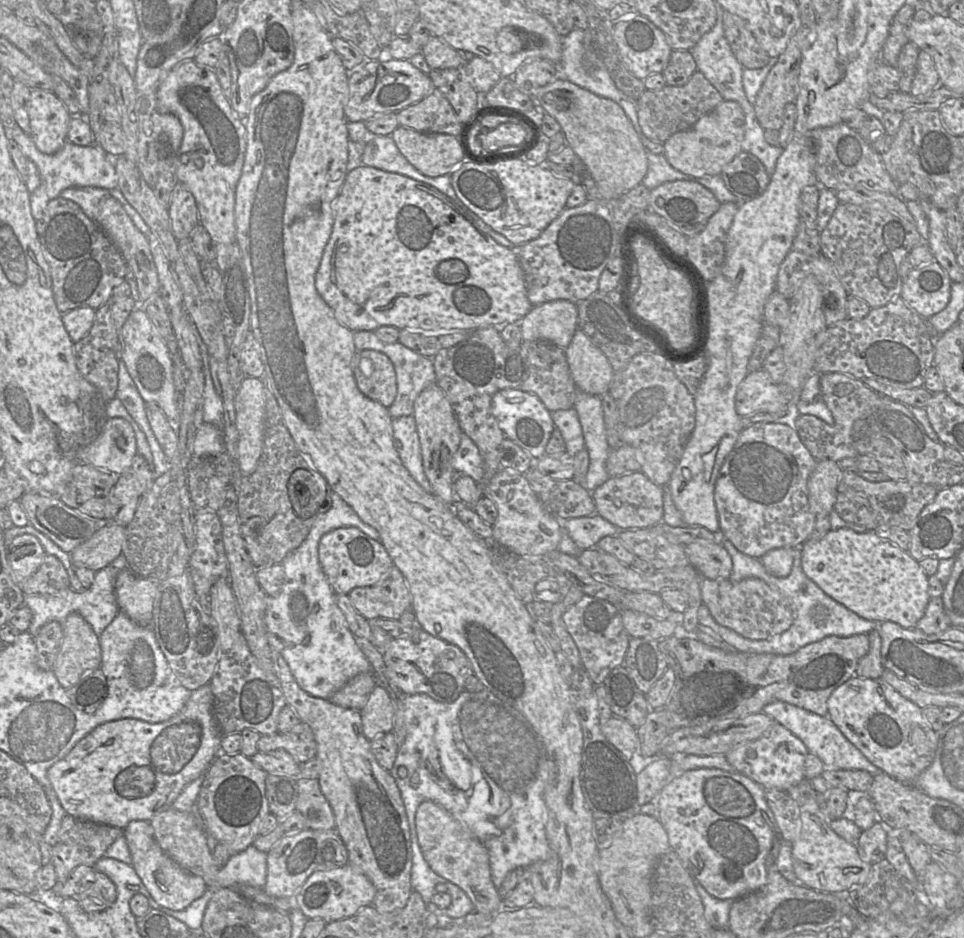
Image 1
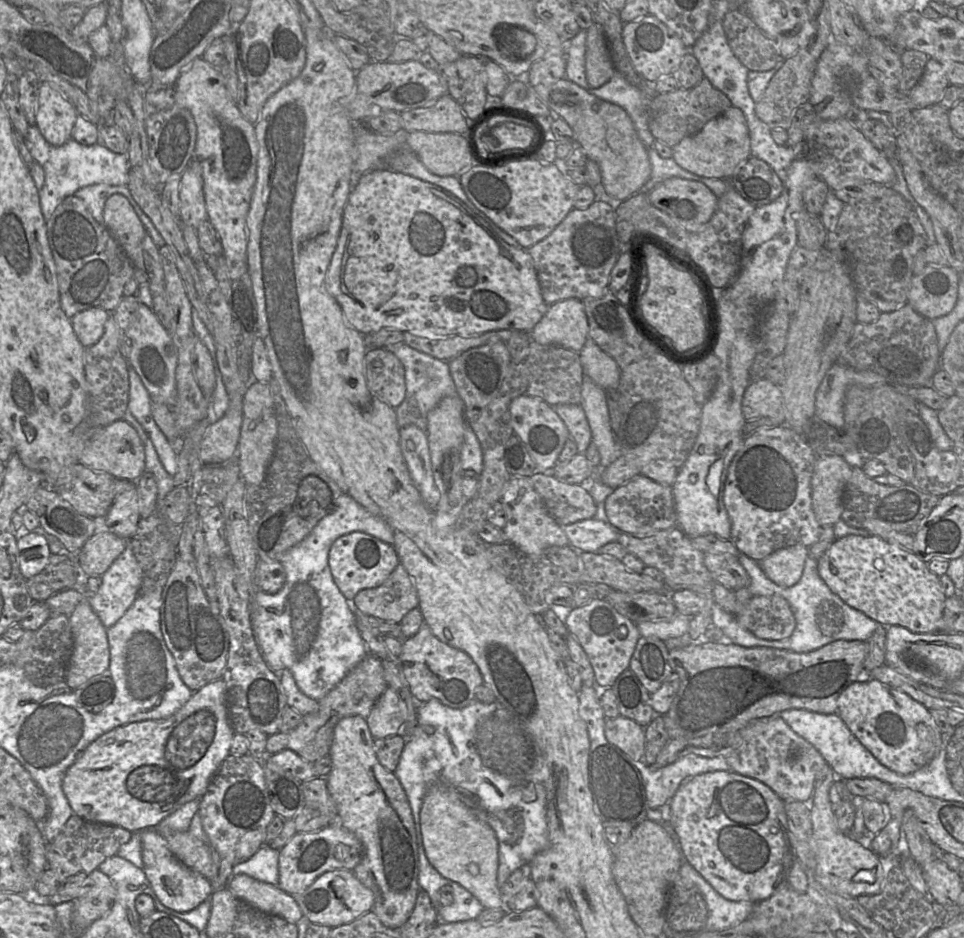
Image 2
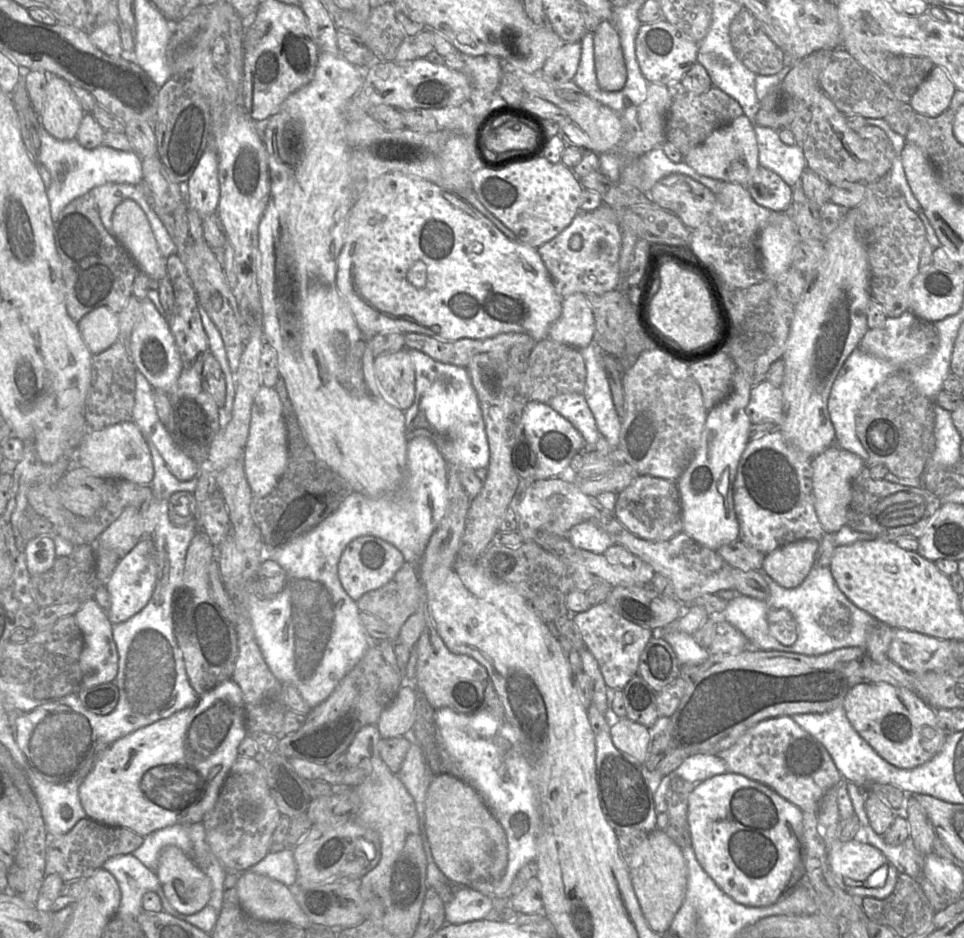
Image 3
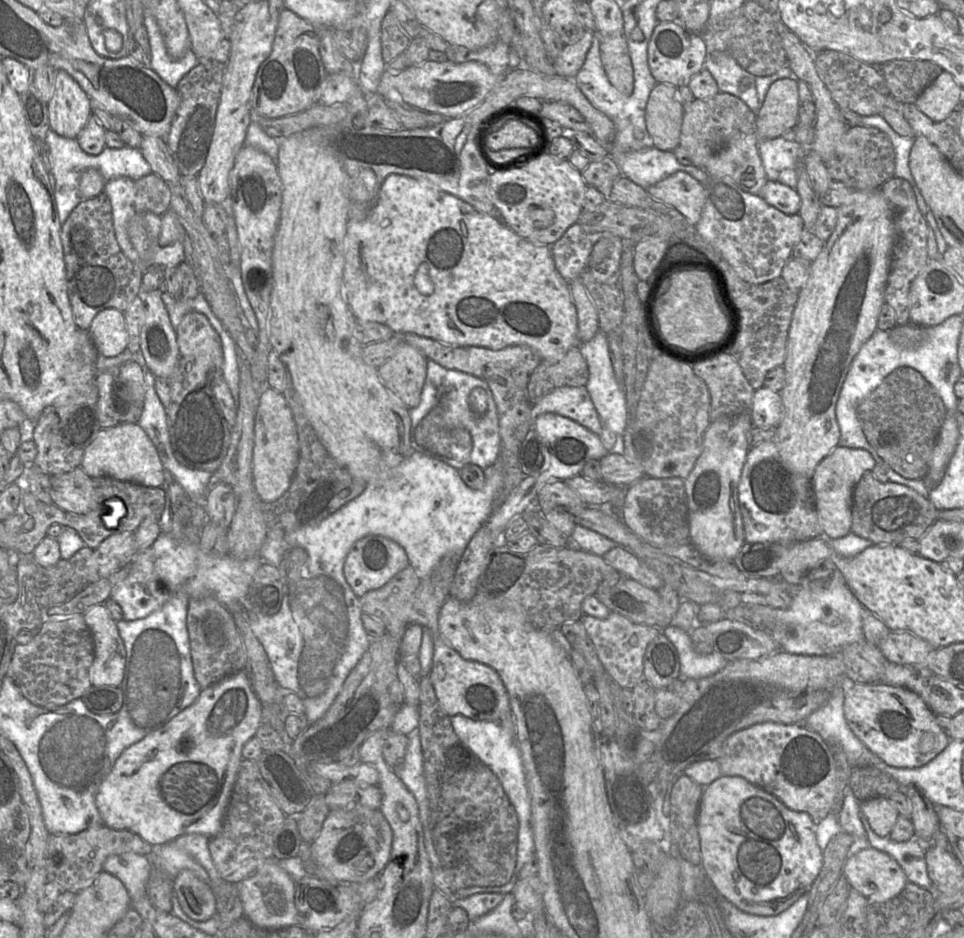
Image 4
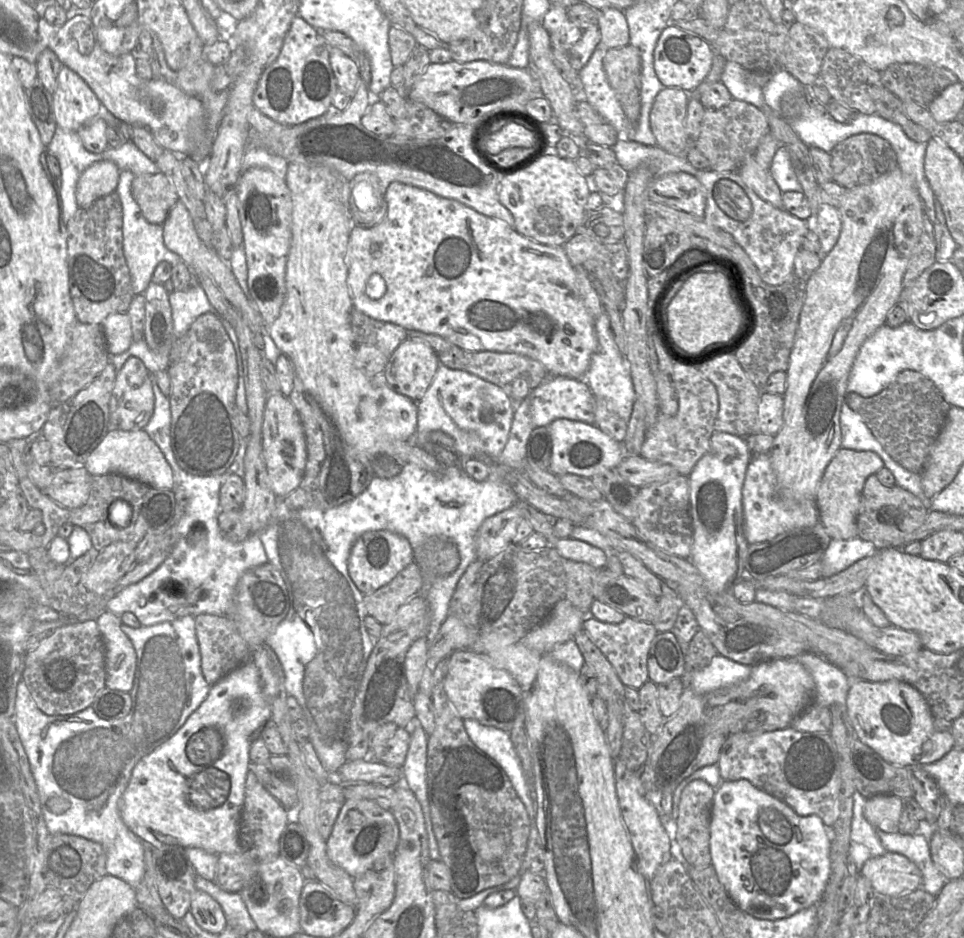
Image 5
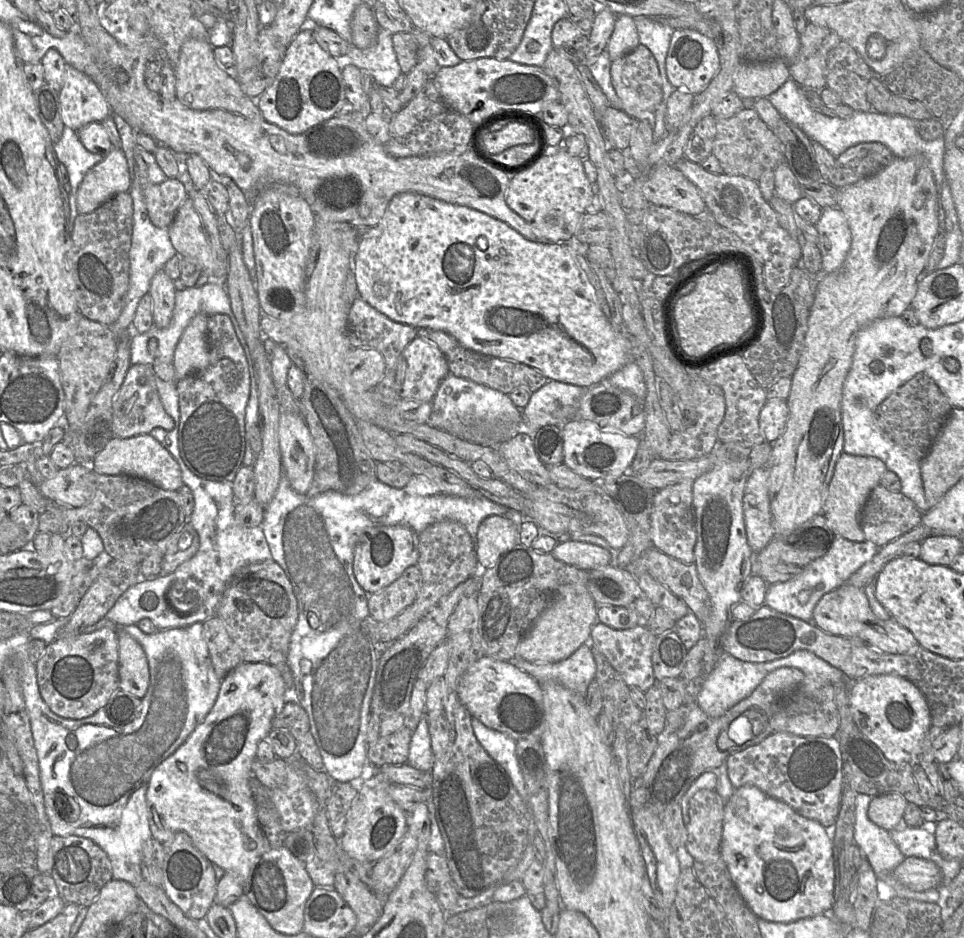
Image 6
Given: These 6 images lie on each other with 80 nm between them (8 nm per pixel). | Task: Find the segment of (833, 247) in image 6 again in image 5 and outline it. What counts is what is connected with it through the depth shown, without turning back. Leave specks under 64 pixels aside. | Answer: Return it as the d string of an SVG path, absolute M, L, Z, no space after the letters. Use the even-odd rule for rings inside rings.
M821 204L817 214L808 220L818 235L821 248L820 256L826 256L835 246L841 232L841 218L837 207Z

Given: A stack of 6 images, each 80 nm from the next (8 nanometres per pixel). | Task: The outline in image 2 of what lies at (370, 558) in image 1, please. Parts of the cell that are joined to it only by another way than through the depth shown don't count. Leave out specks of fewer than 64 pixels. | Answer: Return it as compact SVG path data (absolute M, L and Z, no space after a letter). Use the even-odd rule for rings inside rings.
M358 531L337 538L328 553L328 565L333 580L348 601L352 601L356 594L363 589L380 586L398 564L398 555L391 544Z

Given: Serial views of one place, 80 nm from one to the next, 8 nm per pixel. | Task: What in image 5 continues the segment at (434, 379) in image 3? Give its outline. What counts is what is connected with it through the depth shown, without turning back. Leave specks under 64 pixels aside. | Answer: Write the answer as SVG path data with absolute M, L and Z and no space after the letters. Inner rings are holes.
M440 362L440 364L437 368L437 371L436 371L427 391L425 392L424 396L417 402L417 408L418 408L417 428L414 433L414 436L412 437L412 441L415 445L424 449L424 444L432 442L431 440L429 440L429 434L432 431L439 430L439 431L443 431L444 433L450 435L454 439L454 447L452 450L461 459L481 458L481 457L489 457L489 459L496 459L500 455L500 453L502 452L502 450L504 449L504 447L507 443L511 425L512 425L513 418L514 418L515 403L516 402L511 398L507 389L500 387L496 384L493 384L489 381L486 381L486 380L484 380L474 374L471 374L467 371L448 368Z

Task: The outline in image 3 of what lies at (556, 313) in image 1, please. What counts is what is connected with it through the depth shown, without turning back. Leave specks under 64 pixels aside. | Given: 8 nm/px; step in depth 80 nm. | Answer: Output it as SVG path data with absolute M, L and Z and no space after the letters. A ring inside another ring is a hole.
M577 292L562 299L561 315L551 324L548 338L581 349L593 341L594 331L594 316L587 296Z

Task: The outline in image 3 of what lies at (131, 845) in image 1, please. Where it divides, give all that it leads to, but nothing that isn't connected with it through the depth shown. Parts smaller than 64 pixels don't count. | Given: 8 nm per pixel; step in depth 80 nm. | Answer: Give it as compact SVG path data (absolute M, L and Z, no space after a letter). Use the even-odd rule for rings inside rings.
M167 846L162 849L155 874L161 884L163 893L172 907L178 912L192 915L209 904L212 885L209 877L187 854L176 846Z

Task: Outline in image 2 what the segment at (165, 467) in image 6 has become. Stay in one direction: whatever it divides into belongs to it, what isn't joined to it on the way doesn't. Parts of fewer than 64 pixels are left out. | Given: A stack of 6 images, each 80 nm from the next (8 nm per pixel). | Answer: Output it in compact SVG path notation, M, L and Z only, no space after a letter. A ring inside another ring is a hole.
M124 420L115 421L96 432L81 452L79 463L96 472L133 482L146 470L143 443L136 430Z

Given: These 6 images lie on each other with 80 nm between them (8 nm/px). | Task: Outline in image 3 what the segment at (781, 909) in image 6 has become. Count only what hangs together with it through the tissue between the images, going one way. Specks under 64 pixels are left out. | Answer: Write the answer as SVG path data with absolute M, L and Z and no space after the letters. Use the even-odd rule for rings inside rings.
M732 772L716 775L700 782L689 794L687 819L691 847L697 861L717 886L734 901L740 904L753 907L770 906L775 904L783 897L791 894L805 876L805 868L802 861L803 812L777 794L774 790L760 782Z

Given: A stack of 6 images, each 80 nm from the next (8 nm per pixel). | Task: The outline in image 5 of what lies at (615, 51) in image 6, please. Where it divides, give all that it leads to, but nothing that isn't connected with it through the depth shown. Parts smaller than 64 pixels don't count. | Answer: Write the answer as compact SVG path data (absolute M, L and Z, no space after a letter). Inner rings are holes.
M614 8L599 11L597 26L601 33L600 43L607 50L629 45L629 28L623 11Z

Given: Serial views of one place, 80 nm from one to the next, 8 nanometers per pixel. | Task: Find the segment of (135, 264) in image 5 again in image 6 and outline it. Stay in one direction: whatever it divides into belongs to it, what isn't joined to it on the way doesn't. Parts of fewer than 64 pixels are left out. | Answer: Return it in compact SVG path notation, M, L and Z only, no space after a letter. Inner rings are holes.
M129 169L132 184L129 193L133 199L133 231L129 250L129 288L125 305L118 319L109 327L117 341L126 336L133 323L137 306L143 296L150 290L151 280L162 269L164 264L177 254L168 233L168 228L160 228L152 224L143 200L139 179L134 169Z

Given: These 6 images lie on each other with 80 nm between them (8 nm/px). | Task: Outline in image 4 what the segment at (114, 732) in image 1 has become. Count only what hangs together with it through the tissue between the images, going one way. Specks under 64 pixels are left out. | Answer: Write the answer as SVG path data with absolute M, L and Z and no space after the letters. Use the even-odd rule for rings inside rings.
M247 670L237 671L225 677L218 683L202 690L195 703L173 717L162 728L149 733L139 742L129 746L115 761L108 775L101 782L95 798L102 824L116 830L127 830L133 832L151 845L166 844L180 836L193 833L202 834L207 838L216 836L222 829L224 816L230 801L233 786L236 781L240 764L243 760L242 748L248 740L255 737L255 734L261 724L262 704L252 688L250 676Z

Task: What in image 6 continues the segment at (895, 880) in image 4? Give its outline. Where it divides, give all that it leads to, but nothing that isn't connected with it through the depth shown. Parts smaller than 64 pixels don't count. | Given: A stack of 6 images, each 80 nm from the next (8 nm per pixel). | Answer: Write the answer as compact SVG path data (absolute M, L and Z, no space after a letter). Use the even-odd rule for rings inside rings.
M906 857L893 871L894 877L914 891L927 891L943 884L943 875L937 864L930 860Z

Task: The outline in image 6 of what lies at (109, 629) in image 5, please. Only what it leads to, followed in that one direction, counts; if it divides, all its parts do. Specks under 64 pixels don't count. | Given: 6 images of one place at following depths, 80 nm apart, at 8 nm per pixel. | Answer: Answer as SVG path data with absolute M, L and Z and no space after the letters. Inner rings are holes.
M124 630L117 633L119 645L119 688L142 699L149 686L149 666L141 646Z

